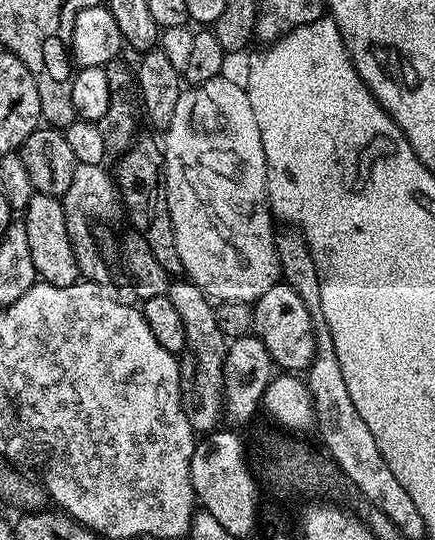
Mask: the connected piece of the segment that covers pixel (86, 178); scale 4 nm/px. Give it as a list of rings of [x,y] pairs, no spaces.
[[[77,163],[75,176],[71,179],[71,188],[61,195],[63,220],[67,224],[67,240],[71,240],[71,252],[75,252],[77,273],[84,281],[94,282],[102,288],[108,287],[109,262],[101,255],[101,246],[97,243],[97,234],[89,221],[92,218],[105,218],[119,210],[119,191],[114,175],[105,171],[104,165]]]

